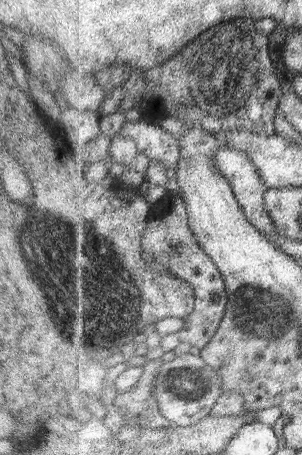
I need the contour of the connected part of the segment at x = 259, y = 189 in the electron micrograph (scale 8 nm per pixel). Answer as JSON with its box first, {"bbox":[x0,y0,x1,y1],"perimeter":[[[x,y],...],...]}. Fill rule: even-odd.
{"bbox":[214,148,279,237],"perimeter":[[[219,148],[214,153],[214,167],[232,185],[248,220],[266,237],[279,234],[266,208],[265,194],[269,187],[253,160],[245,152]]]}

